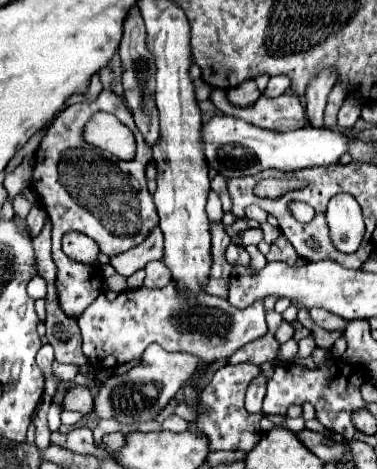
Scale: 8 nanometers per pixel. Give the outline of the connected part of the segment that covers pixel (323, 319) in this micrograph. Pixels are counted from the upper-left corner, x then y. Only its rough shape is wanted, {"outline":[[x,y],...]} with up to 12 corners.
{"outline":[[314,307],[310,309],[312,321],[322,329],[344,329],[338,315]]}

